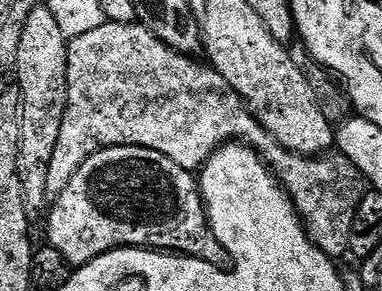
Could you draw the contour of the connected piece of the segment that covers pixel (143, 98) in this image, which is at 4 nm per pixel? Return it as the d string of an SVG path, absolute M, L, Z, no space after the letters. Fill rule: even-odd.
M105 21L102 27L97 27L94 31L86 31L86 35L78 35L71 38L68 42L67 51L67 107L66 115L62 119L62 135L58 135L58 147L54 147L54 156L50 158L50 173L46 175L46 191L49 198L54 199L66 187L66 183L70 183L70 179L74 175L74 171L78 171L78 167L82 167L82 163L86 163L86 159L90 155L94 155L99 149L109 149L110 147L118 147L119 145L133 145L134 147L146 147L158 151L162 155L166 155L166 159L174 159L174 163L178 163L178 167L199 171L204 168L204 164L208 162L210 155L215 149L220 149L223 145L229 143L243 143L250 149L255 149L261 157L264 158L269 169L276 175L281 187L287 193L288 198L292 201L292 206L296 208L296 214L299 215L300 221L304 224L306 235L315 243L327 257L340 259L348 253L348 244L350 243L350 222L354 220L354 211L358 209L358 203L364 198L366 192L366 182L362 171L358 171L358 167L354 167L354 163L350 163L350 159L346 159L339 151L329 151L314 157L306 157L303 153L295 153L286 147L282 147L282 143L278 143L274 139L274 135L270 135L270 131L266 131L266 127L262 127L262 123L258 123L255 115L248 110L248 105L240 98L238 91L234 91L234 87L230 87L230 83L226 83L226 79L222 79L222 75L218 75L218 71L213 69L211 64L203 63L199 65L196 59L191 56L175 53L169 45L163 45L145 25L133 23L114 23L113 21Z

